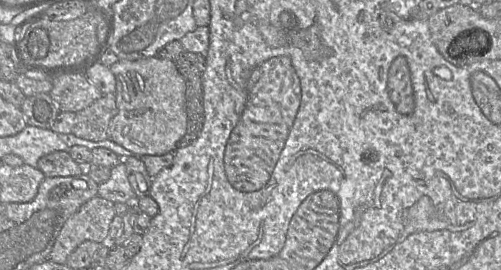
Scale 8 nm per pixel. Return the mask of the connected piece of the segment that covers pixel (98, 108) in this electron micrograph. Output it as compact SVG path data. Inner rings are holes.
M105 94L76 113L76 123L71 133L88 141L106 140L109 138L109 123L116 113L115 94Z

